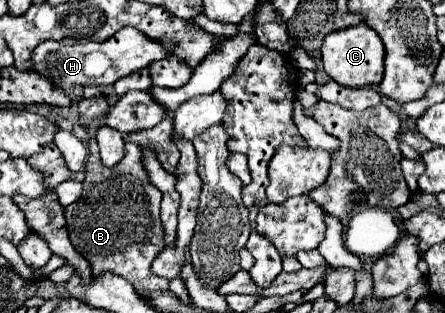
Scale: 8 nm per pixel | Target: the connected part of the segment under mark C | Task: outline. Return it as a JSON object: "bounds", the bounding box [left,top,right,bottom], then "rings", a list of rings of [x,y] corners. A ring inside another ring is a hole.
{"bounds":[322,23,384,89],"rings":[[[360,23],[350,29],[332,31],[322,43],[322,61],[324,71],[344,87],[360,89],[368,85],[378,85],[384,75],[384,43],[380,35],[366,23]]]}

